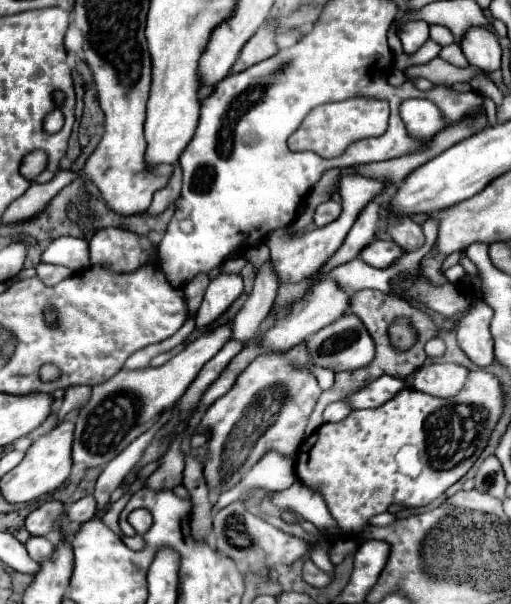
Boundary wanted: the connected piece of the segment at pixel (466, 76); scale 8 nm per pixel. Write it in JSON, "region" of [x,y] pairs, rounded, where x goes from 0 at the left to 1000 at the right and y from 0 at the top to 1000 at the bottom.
{"region":[[[849,96],[845,103],[838,106],[826,106],[826,109],[806,109],[806,113],[795,113],[795,126],[806,129],[806,126],[826,126],[826,129],[838,129],[845,139],[892,139],[898,136],[920,136],[928,123],[951,123],[949,119],[928,113],[928,109],[916,109],[916,113],[896,113],[896,109],[885,109],[877,103],[869,103],[865,96]]]}

